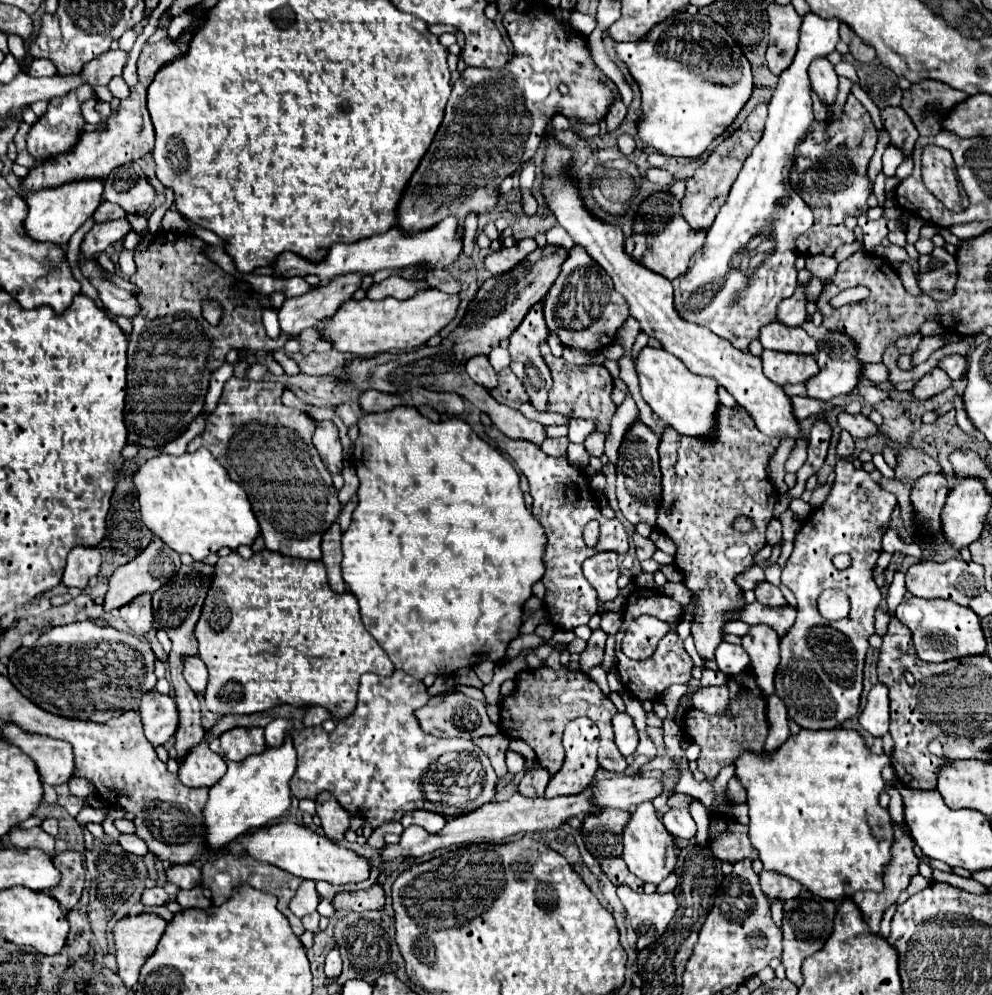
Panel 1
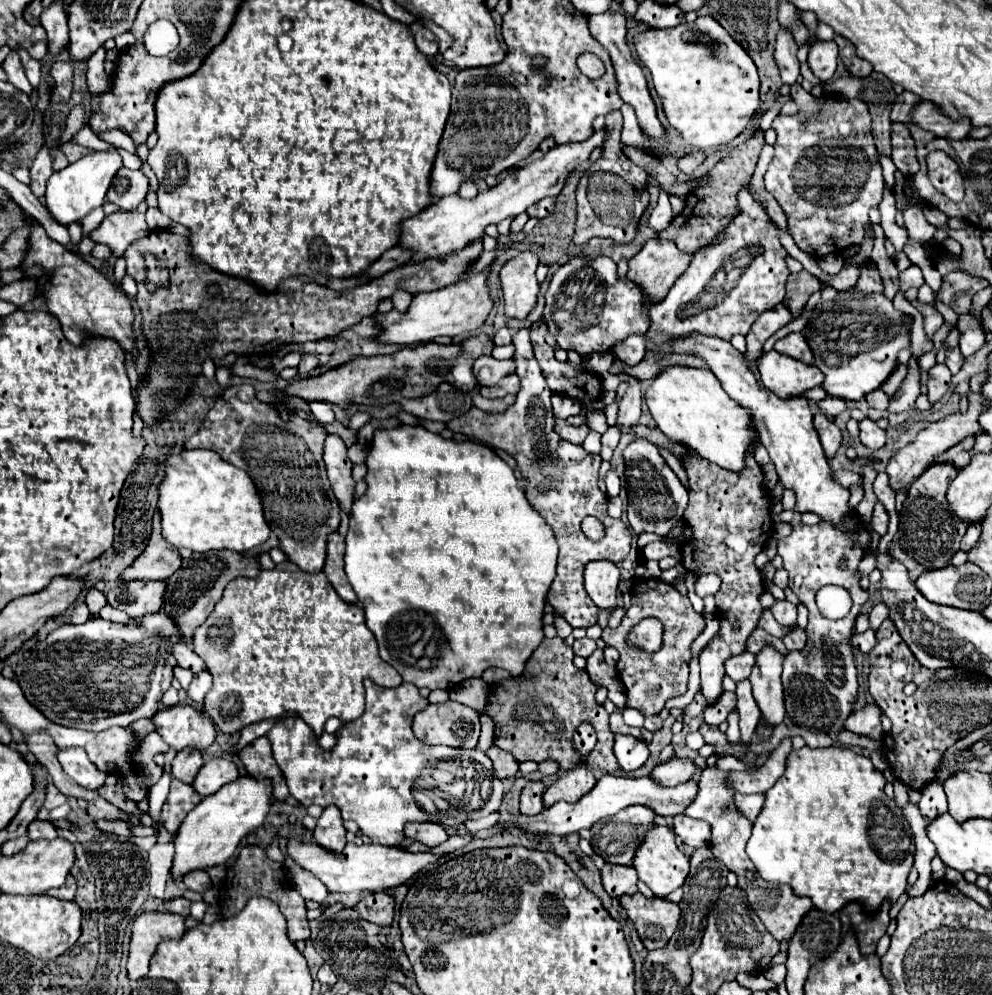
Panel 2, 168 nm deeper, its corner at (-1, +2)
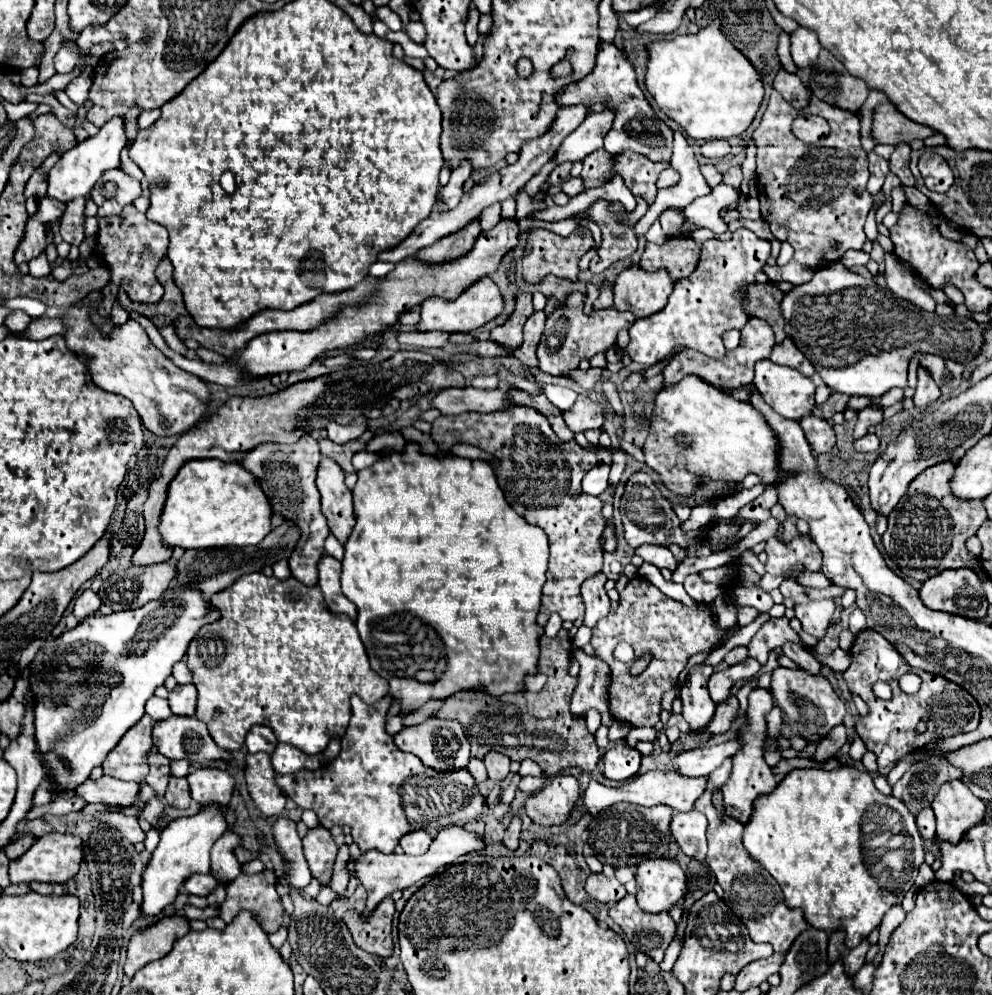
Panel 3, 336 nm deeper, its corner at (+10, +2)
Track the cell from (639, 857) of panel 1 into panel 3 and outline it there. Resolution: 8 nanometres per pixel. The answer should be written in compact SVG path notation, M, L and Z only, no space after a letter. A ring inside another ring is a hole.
M648 858L638 864L636 900L644 912L668 912L688 894L686 874L676 860Z

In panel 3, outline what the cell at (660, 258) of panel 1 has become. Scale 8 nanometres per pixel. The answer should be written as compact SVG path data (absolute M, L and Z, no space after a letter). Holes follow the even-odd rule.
M638 266L626 268L614 284L614 308L632 312L636 318L648 318L666 306L672 286L666 272L642 272Z

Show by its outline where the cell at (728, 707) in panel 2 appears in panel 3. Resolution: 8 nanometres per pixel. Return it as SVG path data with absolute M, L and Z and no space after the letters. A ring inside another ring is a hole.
M730 696L730 700L718 704L714 720L708 724L708 730L712 734L726 734L738 716L738 708L740 708L740 704L738 704L736 696Z

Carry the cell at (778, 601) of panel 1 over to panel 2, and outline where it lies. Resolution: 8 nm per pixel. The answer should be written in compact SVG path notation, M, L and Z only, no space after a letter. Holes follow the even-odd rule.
M775 600L775 604L769 608L775 616L775 620L781 626L793 626L797 620L797 606L787 602L787 600Z

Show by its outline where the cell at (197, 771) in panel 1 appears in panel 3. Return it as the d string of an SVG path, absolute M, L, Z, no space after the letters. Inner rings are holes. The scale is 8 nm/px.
M200 768L188 774L190 782L190 794L192 798L206 806L206 804L218 804L228 806L234 790L234 778L218 768Z

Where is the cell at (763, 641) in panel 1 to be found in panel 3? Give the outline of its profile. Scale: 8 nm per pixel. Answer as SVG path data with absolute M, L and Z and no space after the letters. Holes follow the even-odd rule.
M754 688L748 696L748 710L746 710L746 716L748 716L748 724L742 726L742 740L746 740L746 748L742 748L742 752L738 752L738 756L734 756L732 760L732 774L730 778L726 780L726 784L722 786L722 794L724 794L724 806L726 806L726 814L742 824L746 824L752 816L752 810L754 810L754 802L758 796L762 794L770 794L774 792L774 788L778 786L770 766L766 764L764 760L764 752L762 752L762 744L764 744L764 734L766 734L766 720L764 720L764 714L772 710L772 694L764 688Z

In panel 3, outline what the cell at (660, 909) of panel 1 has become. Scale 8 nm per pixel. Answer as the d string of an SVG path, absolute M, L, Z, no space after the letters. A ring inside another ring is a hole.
M632 894L610 906L610 918L624 930L636 950L644 952L654 962L662 962L668 944L674 940L676 922L668 912L648 914L642 912Z

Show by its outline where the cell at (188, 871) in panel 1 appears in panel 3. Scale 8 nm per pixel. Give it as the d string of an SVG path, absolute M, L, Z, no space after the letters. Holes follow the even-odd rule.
M194 874L184 884L186 892L194 896L208 896L212 890L216 890L216 886L218 886L218 880L212 874Z

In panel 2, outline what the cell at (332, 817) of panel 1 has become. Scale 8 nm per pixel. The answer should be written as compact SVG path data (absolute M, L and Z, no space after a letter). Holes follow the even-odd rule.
M337 806L323 808L323 814L317 820L317 828L313 830L313 840L323 844L323 848L333 848L333 852L341 852L347 844L345 828L341 820L341 812Z

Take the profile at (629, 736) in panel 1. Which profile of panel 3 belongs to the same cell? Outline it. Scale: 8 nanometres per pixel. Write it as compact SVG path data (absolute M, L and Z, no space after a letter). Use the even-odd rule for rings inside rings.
M616 744L612 750L608 750L602 758L604 764L604 776L608 780L628 780L638 774L640 770L640 752L634 748L628 748L626 744Z

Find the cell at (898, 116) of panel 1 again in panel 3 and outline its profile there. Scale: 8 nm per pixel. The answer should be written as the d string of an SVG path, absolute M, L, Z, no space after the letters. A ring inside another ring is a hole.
M898 144L898 148L894 148L892 152L892 158L890 158L890 170L900 178L900 182L904 186L914 186L916 180L908 168L908 162L910 162L910 146L908 144Z

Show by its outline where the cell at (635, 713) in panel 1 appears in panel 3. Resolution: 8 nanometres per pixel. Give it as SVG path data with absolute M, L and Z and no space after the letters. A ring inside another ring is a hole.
M614 722L610 726L610 730L608 730L608 740L614 744L618 740L624 740L626 734L628 734L628 726L626 724L620 724L620 722Z

